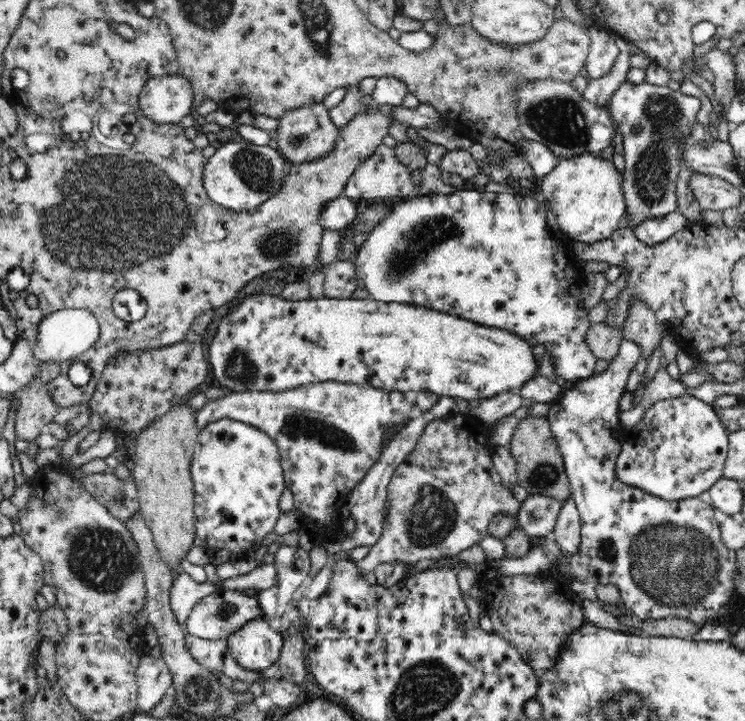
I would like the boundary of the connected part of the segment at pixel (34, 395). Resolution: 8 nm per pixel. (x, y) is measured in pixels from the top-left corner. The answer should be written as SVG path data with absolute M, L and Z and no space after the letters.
M40 379L32 381L23 393L17 395L19 403L16 408L15 436L17 439L32 442L45 430L46 423L54 420L62 409L46 391Z

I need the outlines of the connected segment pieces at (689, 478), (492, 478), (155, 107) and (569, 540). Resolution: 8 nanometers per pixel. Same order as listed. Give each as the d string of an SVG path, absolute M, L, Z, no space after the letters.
M692 395L655 402L638 424L621 428L616 477L620 483L664 500L698 497L723 477L728 452L726 427L708 405Z
M453 415L433 420L426 425L422 436L409 455L395 468L387 486L387 504L390 516L380 538L369 548L367 556L355 561L355 574L365 577L382 563L404 563L411 565L418 560L432 561L444 556L454 556L479 543L488 534L489 524L497 514L508 514L516 518L520 501L514 499L495 469L491 459L492 443L484 423L470 428L461 416Z
M155 76L143 86L140 108L152 122L176 123L182 116L192 113L193 94L191 82L185 76Z
M570 496L562 502L560 514L551 537L563 552L578 552L580 548L581 521L575 500Z

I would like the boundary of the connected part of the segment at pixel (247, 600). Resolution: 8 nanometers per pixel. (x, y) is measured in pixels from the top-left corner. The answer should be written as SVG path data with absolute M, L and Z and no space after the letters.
M225 589L205 596L188 614L185 624L185 632L190 635L212 640L227 640L238 628L242 628L248 620L260 618L260 609L255 597L248 597L238 591Z

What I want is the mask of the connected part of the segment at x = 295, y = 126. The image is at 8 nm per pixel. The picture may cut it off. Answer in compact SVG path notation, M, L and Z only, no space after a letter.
M309 104L293 111L290 111L280 118L278 139L273 139L273 143L279 152L286 159L287 164L302 164L327 157L335 147L339 130L329 112L320 104Z

